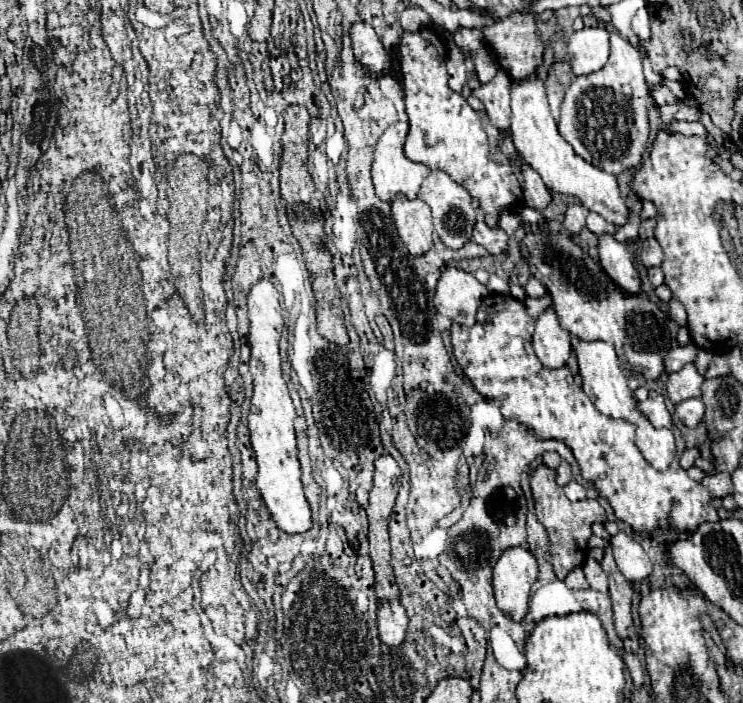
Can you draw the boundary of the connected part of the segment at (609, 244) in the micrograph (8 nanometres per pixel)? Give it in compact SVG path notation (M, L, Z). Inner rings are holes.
M614 234L598 236L600 264L604 272L626 292L640 292L640 274L632 264L632 254L624 242L618 242Z

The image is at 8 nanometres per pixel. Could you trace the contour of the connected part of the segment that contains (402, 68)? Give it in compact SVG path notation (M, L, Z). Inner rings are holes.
M356 22L350 28L350 38L352 38L352 48L354 48L354 56L356 60L368 68L372 78L382 78L388 74L400 74L402 78L402 88L404 88L404 102L406 102L406 114L410 120L410 130L406 136L406 144L404 144L404 154L412 160L412 162L422 162L432 170L444 170L448 172L458 184L462 184L464 188L468 188L468 192L480 202L480 210L486 212L484 214L484 222L488 226L496 226L498 224L498 216L500 210L510 206L510 204L520 204L522 198L522 188L512 172L510 164L496 164L490 158L488 152L488 138L486 132L482 128L480 116L470 108L470 104L456 92L452 92L448 88L448 72L446 72L446 58L448 58L448 46L446 40L442 36L436 34L436 28L424 28L420 32L404 32L396 50L396 56L392 56L390 52L386 52L386 48L382 46L380 38L376 36L374 28L370 24L364 22Z

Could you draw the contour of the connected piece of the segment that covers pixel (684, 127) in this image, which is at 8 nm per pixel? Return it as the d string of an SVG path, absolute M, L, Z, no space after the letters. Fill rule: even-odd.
M674 122L672 130L684 134L684 136L702 136L702 138L708 136L706 128L700 122Z

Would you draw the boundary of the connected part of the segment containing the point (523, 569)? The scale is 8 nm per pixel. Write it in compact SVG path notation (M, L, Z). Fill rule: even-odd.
M524 546L504 550L494 566L492 586L496 604L506 616L516 622L520 622L528 612L528 596L536 576L536 558Z

